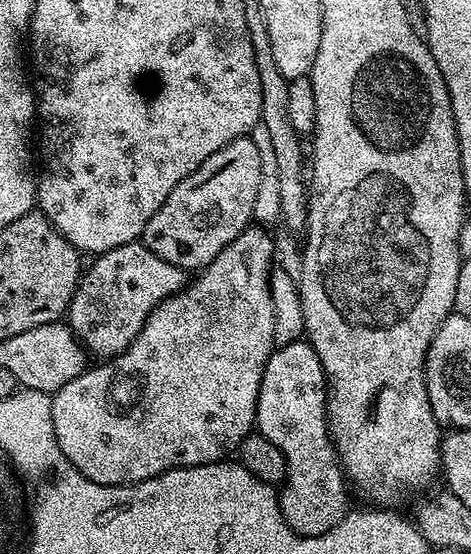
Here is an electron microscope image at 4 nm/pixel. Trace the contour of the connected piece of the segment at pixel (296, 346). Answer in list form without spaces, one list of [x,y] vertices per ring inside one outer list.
[[[307,339],[273,348],[270,359],[262,371],[255,428],[260,435],[276,444],[287,457],[287,476],[278,493],[280,510],[286,523],[303,537],[317,537],[330,532],[349,512],[350,489],[346,484],[346,474],[340,464],[340,456],[336,454],[332,439],[328,435],[328,380],[314,347]]]

